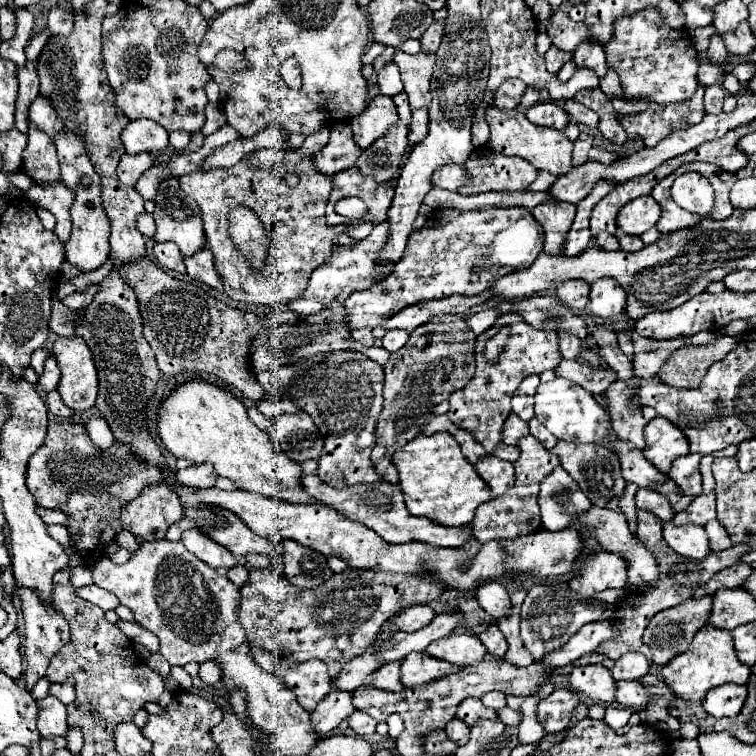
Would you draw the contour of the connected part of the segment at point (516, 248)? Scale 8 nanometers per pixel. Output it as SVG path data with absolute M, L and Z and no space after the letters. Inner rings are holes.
M454 208L434 210L426 224L412 234L396 270L376 286L352 292L344 302L348 314L348 330L374 328L404 306L444 298L444 296L476 296L488 290L496 278L532 266L544 246L544 230L532 218L528 208L496 208L460 212Z

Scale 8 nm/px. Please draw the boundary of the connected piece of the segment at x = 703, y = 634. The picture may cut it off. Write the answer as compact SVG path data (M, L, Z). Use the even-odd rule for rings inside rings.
M706 624L694 640L690 642L688 650L672 658L662 668L662 678L664 682L674 690L674 694L682 700L704 700L704 694L710 688L716 688L720 684L732 682L732 684L746 684L750 678L750 668L744 666L744 662L738 662L736 652L734 652L734 642L732 634L728 630L720 630L712 624Z

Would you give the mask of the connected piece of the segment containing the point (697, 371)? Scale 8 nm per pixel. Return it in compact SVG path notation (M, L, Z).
M720 336L716 342L704 346L682 346L668 358L668 362L664 362L658 376L674 388L696 388L700 386L708 366L722 360L730 350L734 350L734 346L736 338L732 336Z

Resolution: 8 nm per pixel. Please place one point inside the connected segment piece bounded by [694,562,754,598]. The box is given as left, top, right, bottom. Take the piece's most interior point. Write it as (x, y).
(732, 577)

